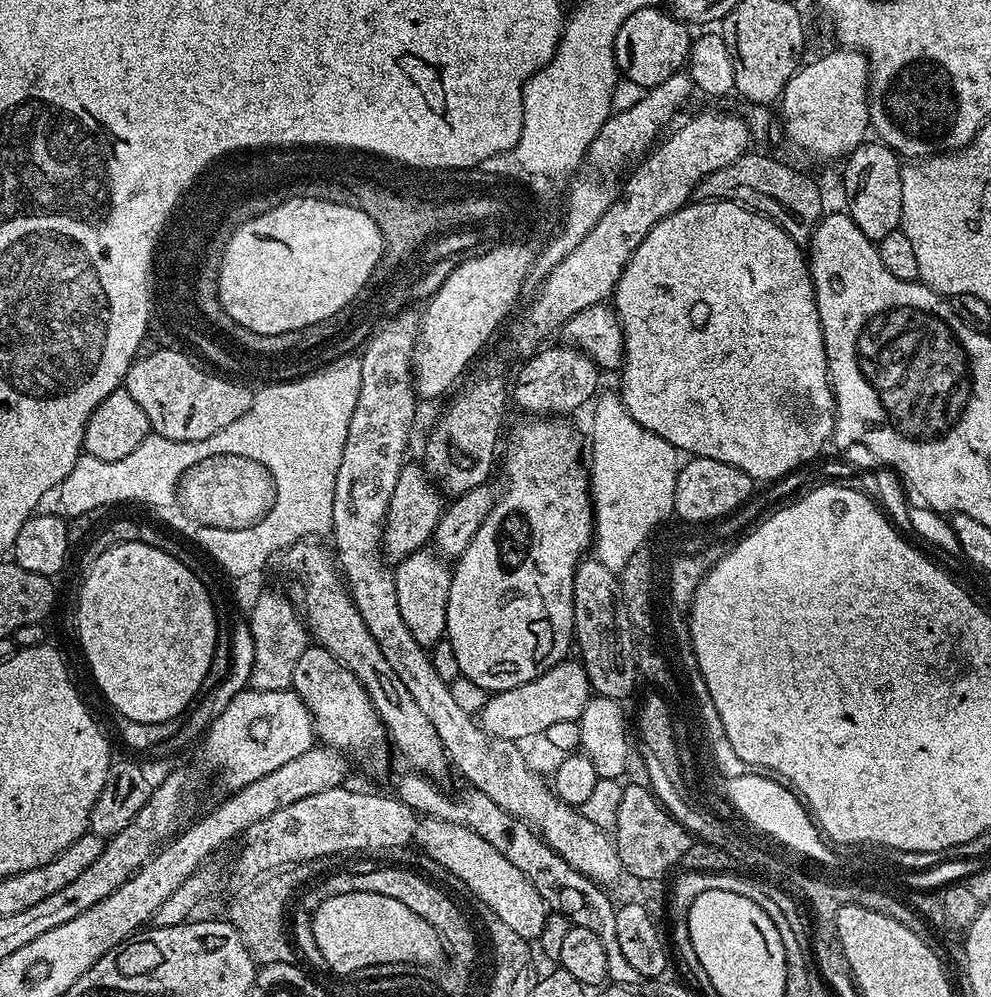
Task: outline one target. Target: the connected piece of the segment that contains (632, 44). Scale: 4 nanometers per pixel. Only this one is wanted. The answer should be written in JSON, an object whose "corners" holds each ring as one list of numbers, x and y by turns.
{"corners":[[663,7,634,10,626,22,622,22,622,30,618,30,618,38,614,42,616,66,621,77,624,76,640,90,647,90,666,82,676,72,681,71,688,63,688,52,694,39,689,25,676,19,671,11]]}

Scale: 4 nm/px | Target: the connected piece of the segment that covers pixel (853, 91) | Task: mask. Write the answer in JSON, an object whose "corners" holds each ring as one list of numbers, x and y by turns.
{"corners":[[837,47,837,52,828,52,817,60,805,63,796,69,778,101,780,116,784,119,784,136,800,152,816,160,836,160,847,157,869,135,868,123,868,59,855,48]]}

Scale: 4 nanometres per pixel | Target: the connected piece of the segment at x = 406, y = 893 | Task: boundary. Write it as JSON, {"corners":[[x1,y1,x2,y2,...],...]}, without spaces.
{"corners":[[372,868,369,872,336,872,333,876,326,877,321,884,315,884,313,883,307,889,309,892,300,900,300,908,305,914,315,912,318,906,322,906,322,902,326,902,326,898,334,898,338,894,350,894,351,892,386,894,386,898,394,898,397,902,410,906,410,910,414,910,418,918,426,918,426,922,434,926,434,930,441,938,447,962,460,964,460,968,464,968,468,960,477,963,476,936,472,933,472,928,468,925,463,910,438,885,431,884,426,877,419,876,418,873,411,872,408,868]]}

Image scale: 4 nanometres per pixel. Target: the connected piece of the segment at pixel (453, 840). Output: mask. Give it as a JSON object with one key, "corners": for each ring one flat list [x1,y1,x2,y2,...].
{"corners":[[424,818,417,823,414,844,438,867,457,876,477,896,476,900,489,907,494,914,498,914,515,934,529,942,539,941,550,915,548,905,545,904,542,894,534,890,526,874,522,874,518,866,506,862,506,858,502,858,502,854,498,854,498,850,494,850,494,846,490,846,486,838,478,838,474,830,461,824]]}

